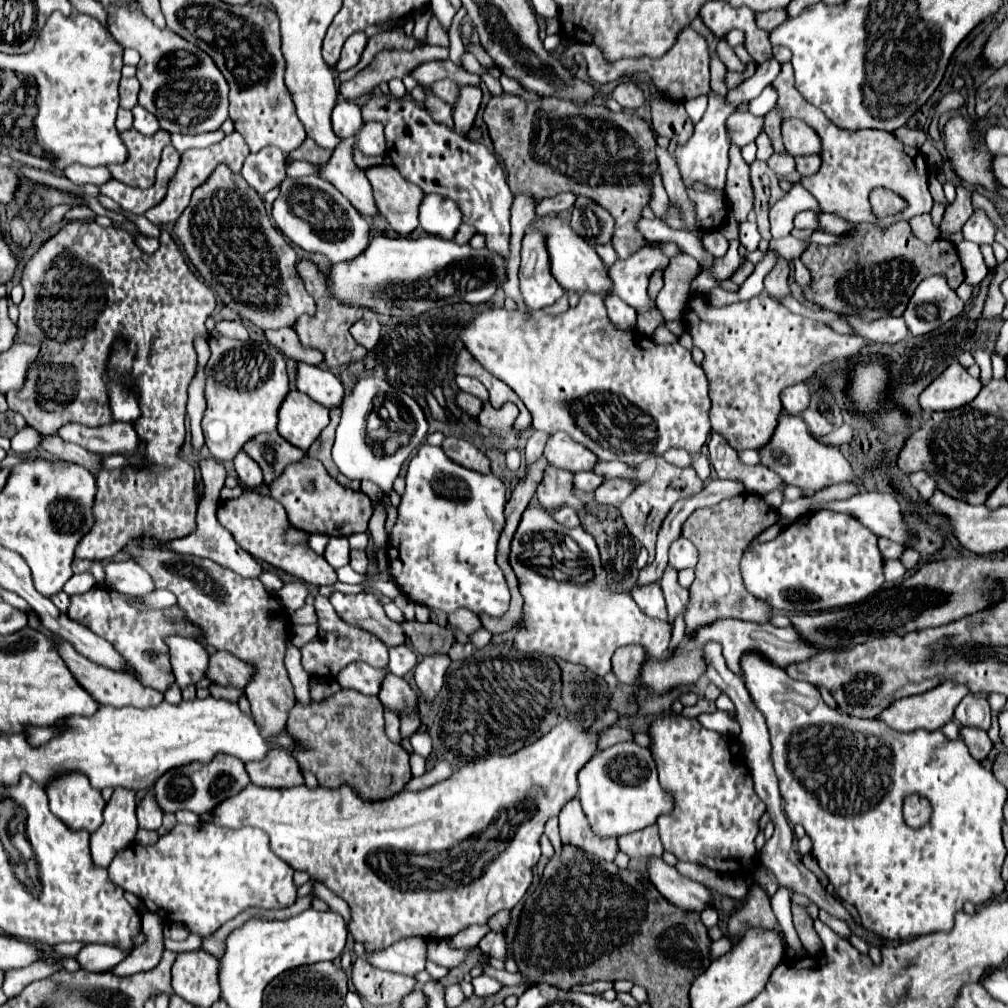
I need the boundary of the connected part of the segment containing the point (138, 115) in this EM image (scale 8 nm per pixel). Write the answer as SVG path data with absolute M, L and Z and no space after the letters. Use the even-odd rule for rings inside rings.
M136 106L132 110L132 114L134 114L134 128L138 132L142 132L144 136L152 136L154 132L160 130L160 124L158 124L156 116L150 114L150 112L146 112L142 106Z

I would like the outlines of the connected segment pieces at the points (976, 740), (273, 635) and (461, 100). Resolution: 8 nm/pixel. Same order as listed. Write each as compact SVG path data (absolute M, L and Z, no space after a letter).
M962 728L962 740L976 760L986 760L988 758L988 754L992 750L992 742L990 742L990 738L984 730Z
M132 540L126 544L124 552L128 552L136 564L146 568L156 588L166 588L176 594L176 604L186 612L186 622L202 632L202 636L198 636L200 644L228 650L254 668L250 682L244 688L252 714L262 728L282 732L286 728L288 710L294 706L294 688L284 666L290 622L278 598L268 594L260 580L244 578L208 558L178 554L166 548L144 548L144 542L154 546L166 544L164 540Z
M462 86L458 92L458 100L454 102L454 116L456 116L456 130L466 134L474 124L476 112L480 108L482 92L478 86Z

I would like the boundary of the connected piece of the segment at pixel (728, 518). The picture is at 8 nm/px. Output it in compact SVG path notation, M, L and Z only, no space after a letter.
M700 508L690 514L682 526L682 536L692 540L700 552L696 564L696 580L690 586L690 606L684 612L686 630L696 632L700 626L720 618L738 618L750 622L770 622L772 608L754 598L742 584L738 564L748 544L776 522L776 512L716 512L716 508Z

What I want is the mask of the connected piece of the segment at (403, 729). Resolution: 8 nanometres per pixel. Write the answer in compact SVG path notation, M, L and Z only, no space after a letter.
M410 712L410 714L400 716L400 734L402 734L402 738L410 738L418 728L420 728L418 712Z

